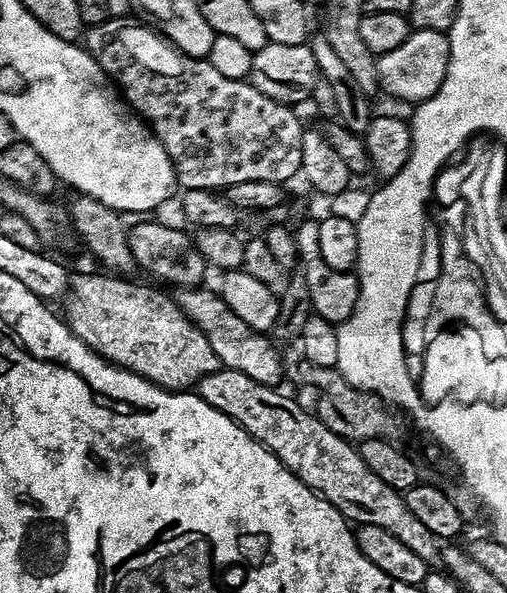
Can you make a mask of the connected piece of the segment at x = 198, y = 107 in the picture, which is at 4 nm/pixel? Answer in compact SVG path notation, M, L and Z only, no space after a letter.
M125 19L104 20L84 30L84 48L161 140L173 164L176 184L182 190L221 191L226 185L247 183L247 179L285 183L288 177L296 178L300 174L303 124L290 106L263 95L263 91L249 84L248 80L227 79L227 75L215 71L207 59L188 57L144 24L128 25L130 22Z

